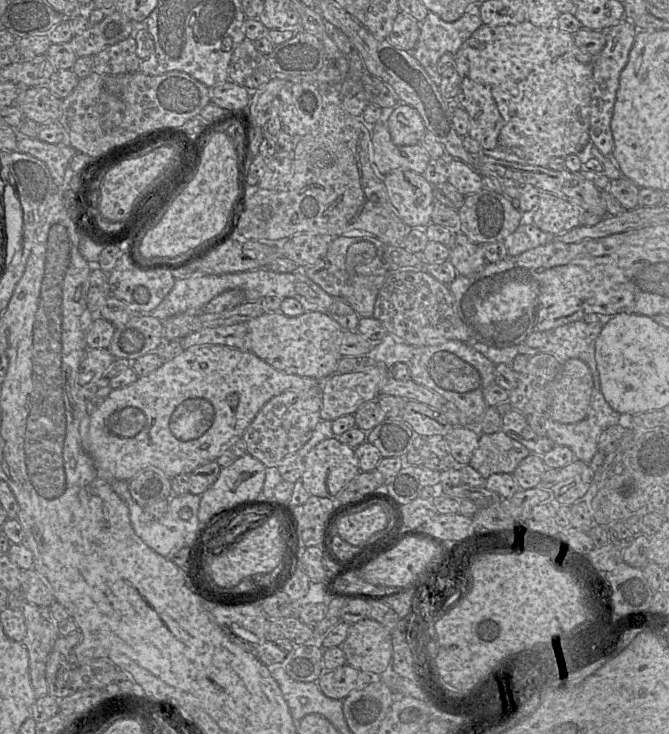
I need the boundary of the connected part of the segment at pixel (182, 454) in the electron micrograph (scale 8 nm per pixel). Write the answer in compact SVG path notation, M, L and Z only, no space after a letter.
M195 345L182 350L152 373L139 377L132 384L113 389L101 401L91 404L89 417L85 417L80 424L81 442L85 451L93 459L101 475L107 480L130 480L145 468L157 468L170 478L179 474L190 474L198 467L216 461L219 455L236 440L242 438L247 427L254 420L260 409L273 397L288 390L320 390L322 381L311 377L281 372L249 350L240 350L224 345Z

